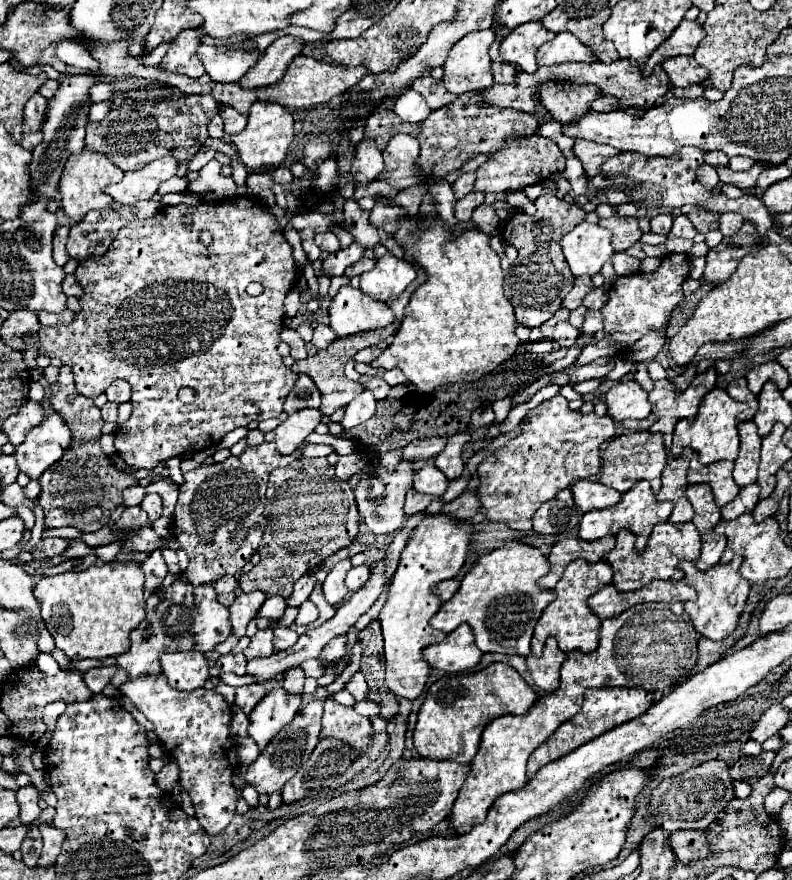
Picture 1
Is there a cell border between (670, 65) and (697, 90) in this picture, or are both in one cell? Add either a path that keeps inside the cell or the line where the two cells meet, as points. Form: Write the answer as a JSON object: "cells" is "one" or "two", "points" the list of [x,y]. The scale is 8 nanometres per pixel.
{"cells":"two","points":[[673,88],[687,88],[692,84],[701,84]]}

